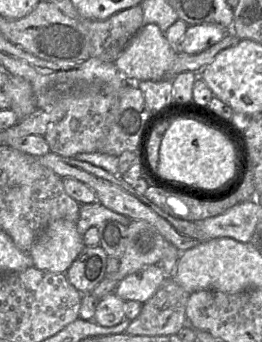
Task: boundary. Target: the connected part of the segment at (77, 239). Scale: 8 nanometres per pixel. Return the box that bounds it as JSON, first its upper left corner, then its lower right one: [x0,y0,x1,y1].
[29,219,84,273]

